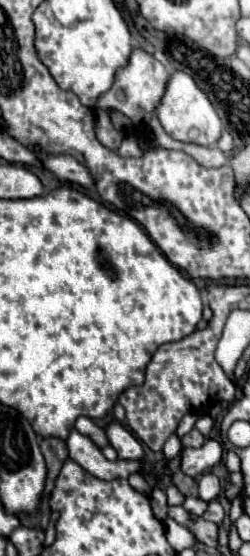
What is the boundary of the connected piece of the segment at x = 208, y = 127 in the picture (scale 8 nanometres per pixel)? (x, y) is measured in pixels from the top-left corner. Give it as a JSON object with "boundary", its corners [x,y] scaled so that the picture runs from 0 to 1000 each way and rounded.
{"boundary":[[[728,128],[688,131],[688,138],[672,146],[672,160],[648,174],[648,185],[632,189],[632,214],[640,214],[640,225],[656,228],[656,236],[688,250],[728,254],[728,257],[856,264],[888,243],[888,221],[880,221],[880,210],[864,207],[864,196],[848,192],[832,174],[800,164],[784,146]]]}

